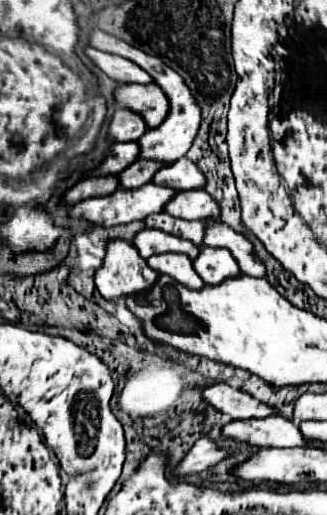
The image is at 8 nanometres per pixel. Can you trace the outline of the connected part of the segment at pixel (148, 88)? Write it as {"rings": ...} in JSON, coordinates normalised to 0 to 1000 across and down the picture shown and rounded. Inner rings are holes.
{"rings":[[[379,163],[349,186],[379,210],[428,221],[459,249],[489,245],[514,229],[520,198],[483,163]]]}

